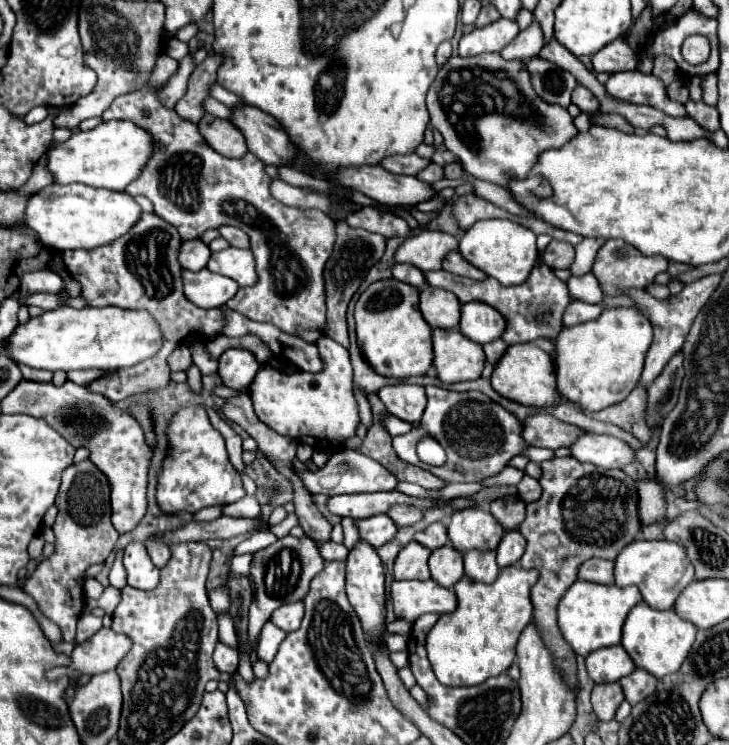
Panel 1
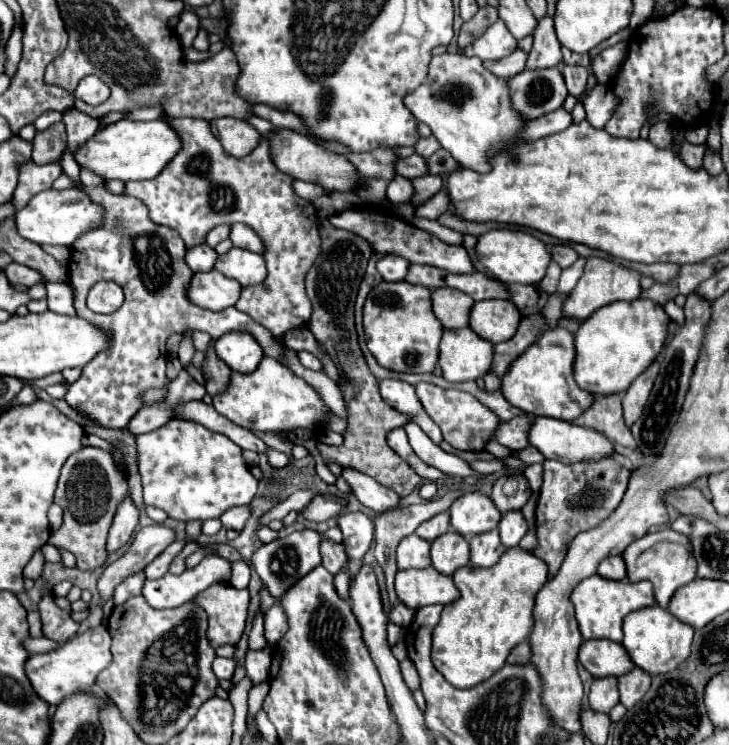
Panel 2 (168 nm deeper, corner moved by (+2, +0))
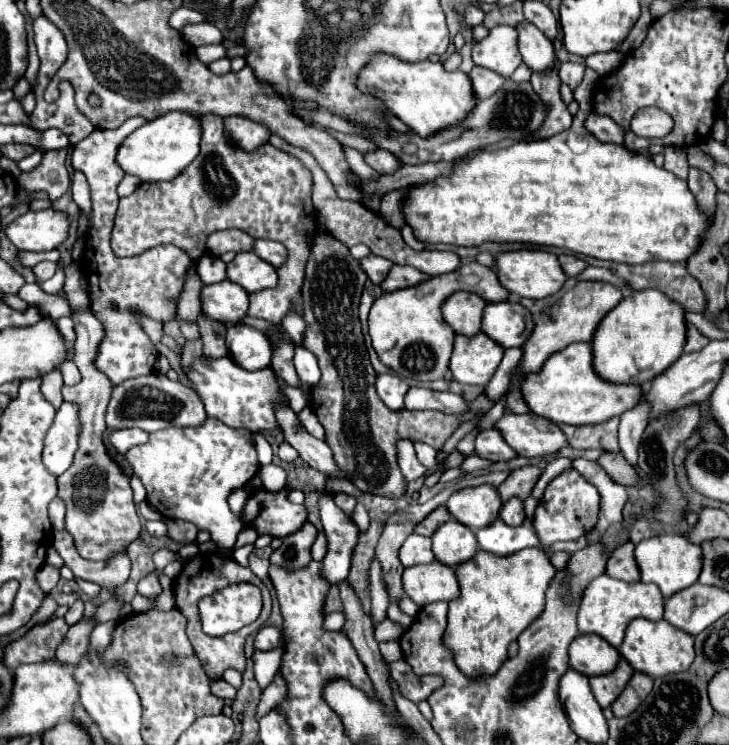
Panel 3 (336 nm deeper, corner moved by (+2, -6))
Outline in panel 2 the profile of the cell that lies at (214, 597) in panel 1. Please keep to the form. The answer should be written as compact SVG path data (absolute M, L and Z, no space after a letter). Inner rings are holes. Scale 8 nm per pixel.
M223 581L213 583L193 597L193 603L205 609L209 617L207 639L211 641L211 647L237 645L245 629L249 601L249 589L235 589L231 583Z

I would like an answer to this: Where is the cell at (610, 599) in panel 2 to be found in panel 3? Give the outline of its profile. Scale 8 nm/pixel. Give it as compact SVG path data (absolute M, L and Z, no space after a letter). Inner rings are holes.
M601 575L599 579L593 579L589 587L583 591L577 613L577 627L579 635L595 633L609 641L613 647L619 647L629 621L637 617L651 621L659 621L663 617L663 595L659 587L655 587L653 583L623 583L607 575Z

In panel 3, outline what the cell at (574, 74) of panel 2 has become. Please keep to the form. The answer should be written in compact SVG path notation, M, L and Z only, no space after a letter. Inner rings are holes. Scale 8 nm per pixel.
M563 63L561 69L559 69L559 77L561 77L561 81L567 87L577 89L579 83L583 81L583 71L585 71L585 65L579 65L579 63Z

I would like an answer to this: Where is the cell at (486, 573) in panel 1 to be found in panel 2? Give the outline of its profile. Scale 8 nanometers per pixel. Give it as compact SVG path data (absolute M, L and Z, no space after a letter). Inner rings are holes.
M493 529L491 533L479 533L471 537L469 545L471 545L471 565L475 567L491 567L499 561L501 553L505 553L497 529Z

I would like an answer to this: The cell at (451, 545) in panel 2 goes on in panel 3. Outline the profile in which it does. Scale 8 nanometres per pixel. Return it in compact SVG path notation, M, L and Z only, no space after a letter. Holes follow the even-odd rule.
M455 519L439 527L431 539L435 559L451 569L457 569L457 565L469 561L479 549L473 531L461 523L455 523Z

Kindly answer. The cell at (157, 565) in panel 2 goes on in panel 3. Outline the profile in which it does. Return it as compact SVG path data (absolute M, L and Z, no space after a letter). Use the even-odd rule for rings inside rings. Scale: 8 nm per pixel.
M155 571L147 573L147 575L139 581L137 591L139 591L141 595L145 595L145 597L155 597L155 595L159 595L159 593L161 593L161 583L159 583L157 573L155 573Z

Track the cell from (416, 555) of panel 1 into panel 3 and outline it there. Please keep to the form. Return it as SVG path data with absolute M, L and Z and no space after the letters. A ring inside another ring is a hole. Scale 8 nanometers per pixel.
M411 533L399 551L399 559L401 559L403 567L413 567L413 565L423 565L423 563L435 561L435 555L431 551L431 539Z

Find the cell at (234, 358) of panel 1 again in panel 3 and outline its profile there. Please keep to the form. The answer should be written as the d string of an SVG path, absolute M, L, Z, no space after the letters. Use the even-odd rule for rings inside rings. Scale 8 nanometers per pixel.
M229 325L227 347L233 361L247 371L259 371L259 369L269 367L271 343L263 333L259 333L253 327Z

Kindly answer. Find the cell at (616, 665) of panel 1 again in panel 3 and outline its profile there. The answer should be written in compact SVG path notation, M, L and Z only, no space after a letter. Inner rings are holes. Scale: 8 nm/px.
M579 635L569 645L569 665L587 677L611 673L619 659L619 651L599 635Z

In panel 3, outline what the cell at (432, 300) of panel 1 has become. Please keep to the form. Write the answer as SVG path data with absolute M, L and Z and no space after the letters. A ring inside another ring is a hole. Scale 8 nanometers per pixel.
M457 291L443 301L441 311L443 311L443 319L447 321L449 327L453 327L455 333L469 337L479 333L485 305L487 303L475 293Z

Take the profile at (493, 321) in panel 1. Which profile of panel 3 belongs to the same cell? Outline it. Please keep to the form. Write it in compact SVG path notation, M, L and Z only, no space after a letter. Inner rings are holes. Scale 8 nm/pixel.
M515 301L487 303L481 319L481 331L499 341L501 347L521 347L533 333L533 319L529 315L529 327L525 321L527 309Z

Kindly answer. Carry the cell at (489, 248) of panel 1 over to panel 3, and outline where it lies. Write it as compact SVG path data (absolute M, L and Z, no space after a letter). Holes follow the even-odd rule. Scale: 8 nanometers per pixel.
M519 249L519 251L503 251L495 255L495 271L499 281L509 293L529 299L543 299L555 295L565 283L565 273L559 267L557 255L539 249Z

